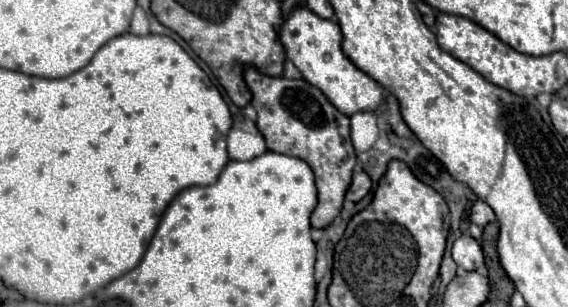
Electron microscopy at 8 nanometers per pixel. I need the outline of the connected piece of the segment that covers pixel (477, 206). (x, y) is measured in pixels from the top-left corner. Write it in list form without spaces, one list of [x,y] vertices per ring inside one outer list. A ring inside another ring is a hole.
[[[474,201],[474,205],[472,205],[472,209],[470,209],[470,221],[472,223],[476,223],[478,227],[484,227],[484,225],[488,225],[488,223],[492,223],[496,219],[496,215],[494,215],[494,211],[492,211],[492,207],[490,205],[486,205],[484,201]]]

